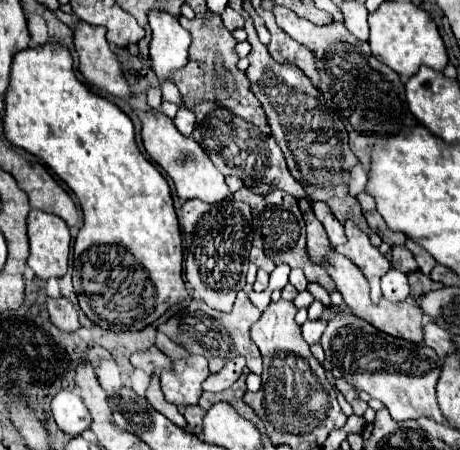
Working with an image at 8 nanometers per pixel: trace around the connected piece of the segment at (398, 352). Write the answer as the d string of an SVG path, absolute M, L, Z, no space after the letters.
M334 314L320 338L326 360L340 370L340 374L370 398L380 400L394 420L416 420L428 416L436 422L444 422L436 397L436 384L440 376L440 358L428 346L408 344L406 340L388 336L376 330L366 320L354 314Z

